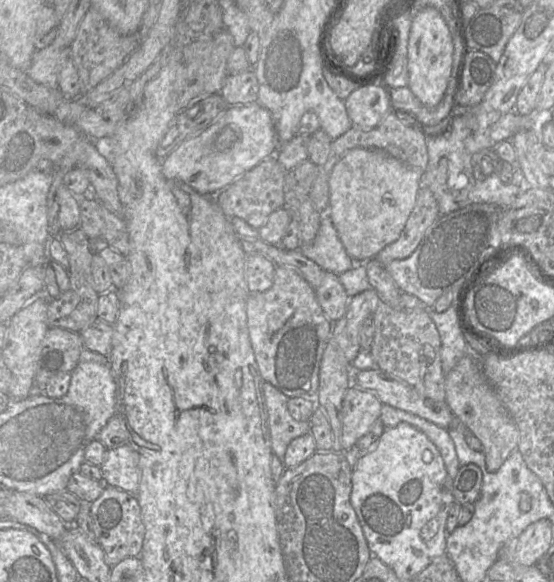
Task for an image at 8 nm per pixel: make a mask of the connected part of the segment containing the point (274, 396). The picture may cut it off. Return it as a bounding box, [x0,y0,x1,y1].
[259,383,310,459]

